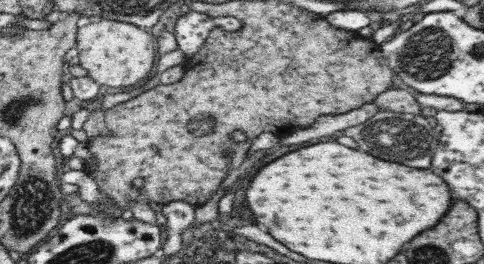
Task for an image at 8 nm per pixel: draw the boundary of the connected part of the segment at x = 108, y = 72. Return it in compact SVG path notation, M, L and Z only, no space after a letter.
M98 19L77 30L75 48L79 64L96 82L120 88L147 80L156 58L154 38L144 28L129 22Z

